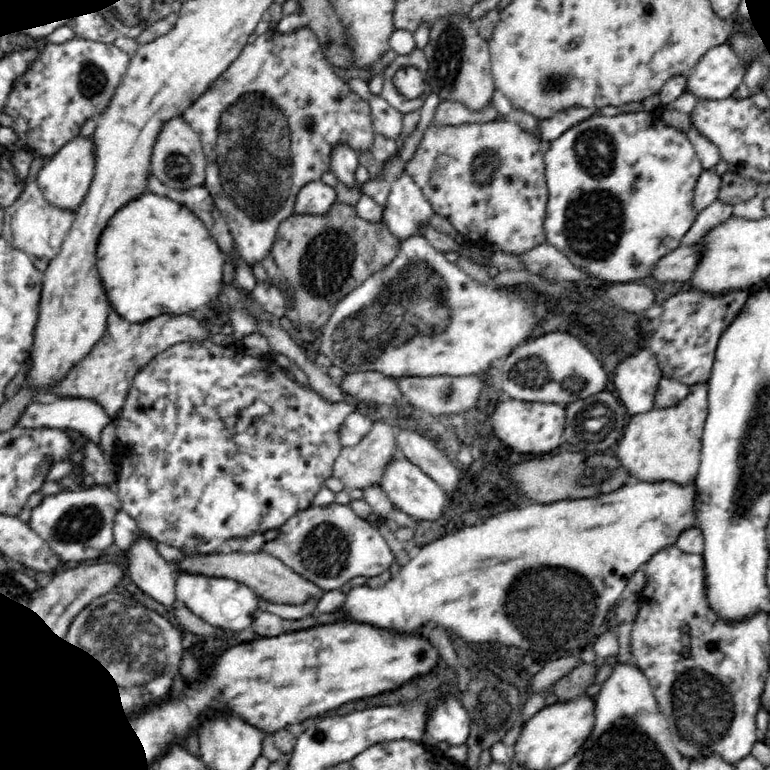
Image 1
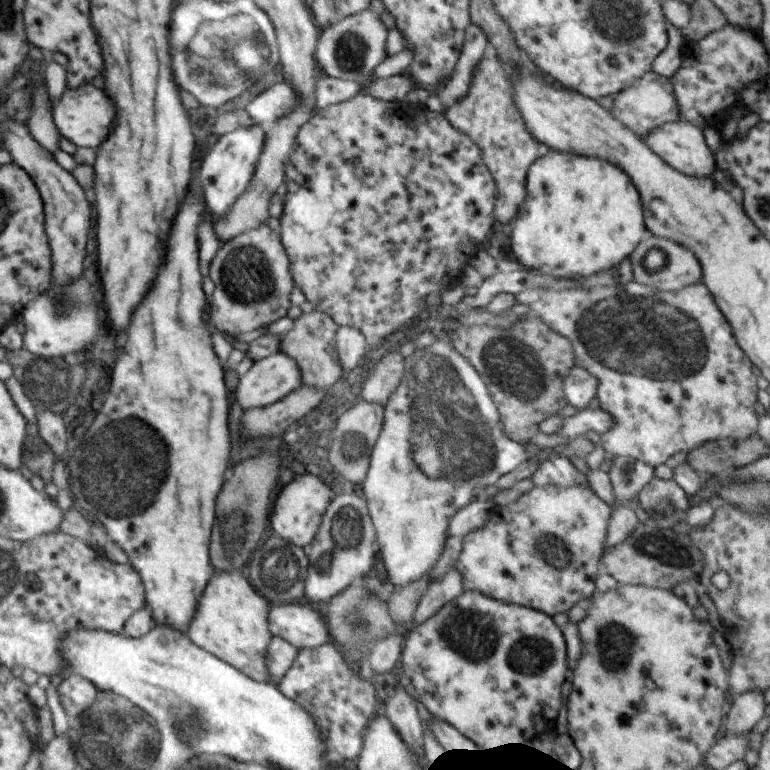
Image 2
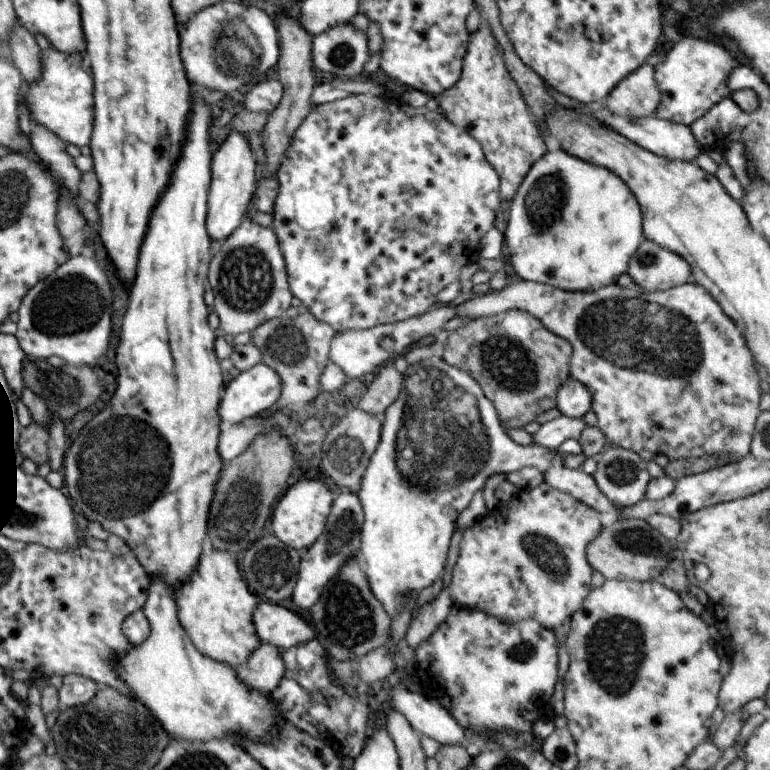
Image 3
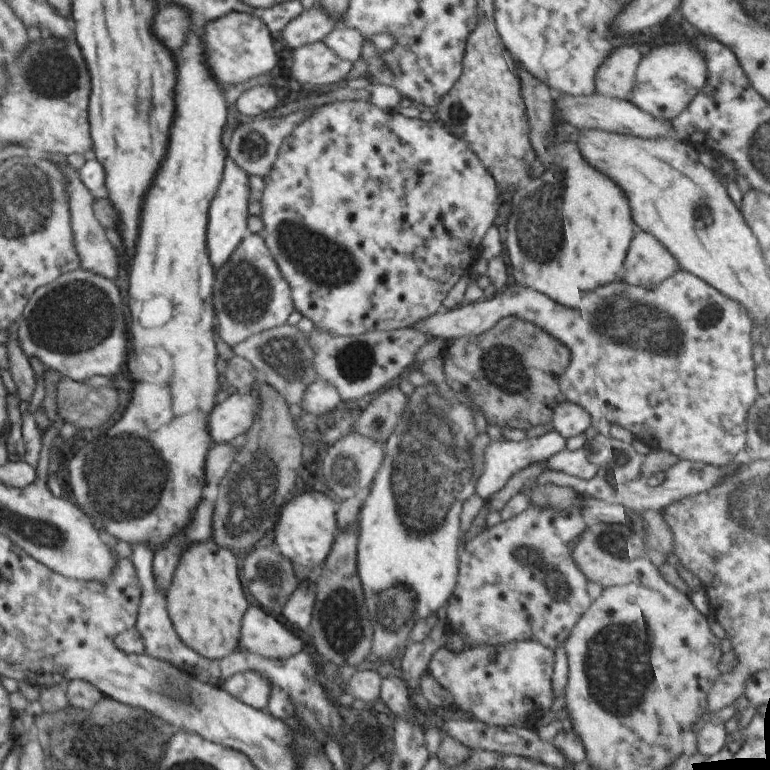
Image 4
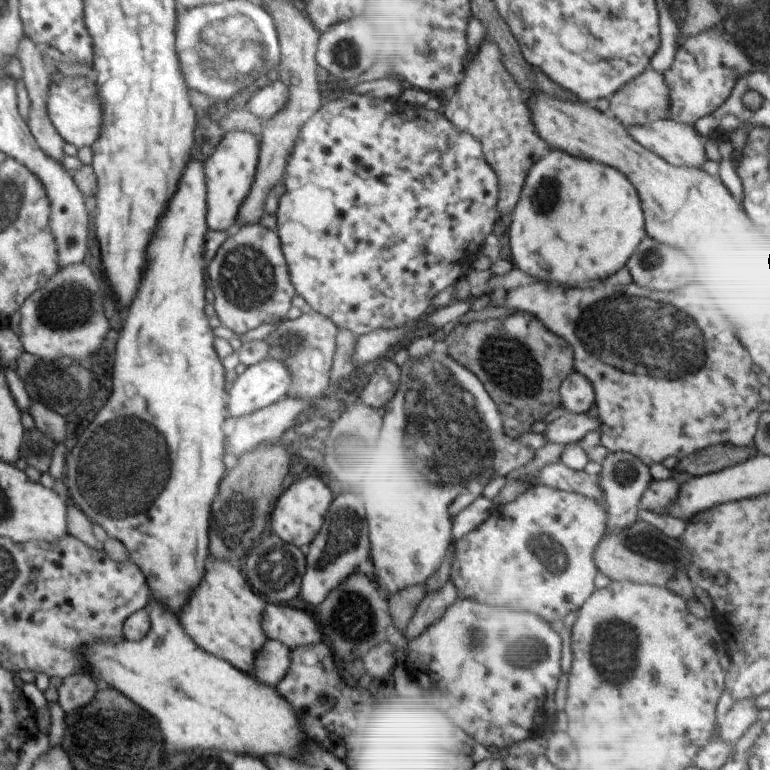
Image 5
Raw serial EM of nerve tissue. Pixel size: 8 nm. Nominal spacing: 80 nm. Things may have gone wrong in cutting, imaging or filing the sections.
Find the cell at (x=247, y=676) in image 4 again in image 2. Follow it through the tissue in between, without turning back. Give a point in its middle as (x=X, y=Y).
(x=281, y=655)

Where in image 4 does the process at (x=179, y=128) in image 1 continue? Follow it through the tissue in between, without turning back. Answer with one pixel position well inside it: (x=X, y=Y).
(x=647, y=263)

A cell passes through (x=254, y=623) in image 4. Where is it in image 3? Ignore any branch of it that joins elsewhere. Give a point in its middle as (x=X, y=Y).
(x=277, y=626)

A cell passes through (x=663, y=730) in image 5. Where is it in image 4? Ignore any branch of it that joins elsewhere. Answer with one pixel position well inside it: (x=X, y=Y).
(x=644, y=680)

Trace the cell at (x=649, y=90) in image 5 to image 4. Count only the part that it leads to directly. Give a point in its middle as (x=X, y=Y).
(x=615, y=78)

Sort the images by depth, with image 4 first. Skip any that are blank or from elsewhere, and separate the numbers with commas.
4, 3, 5, 2, 1

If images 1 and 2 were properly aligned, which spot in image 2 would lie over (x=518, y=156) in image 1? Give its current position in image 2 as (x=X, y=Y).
(x=558, y=586)

